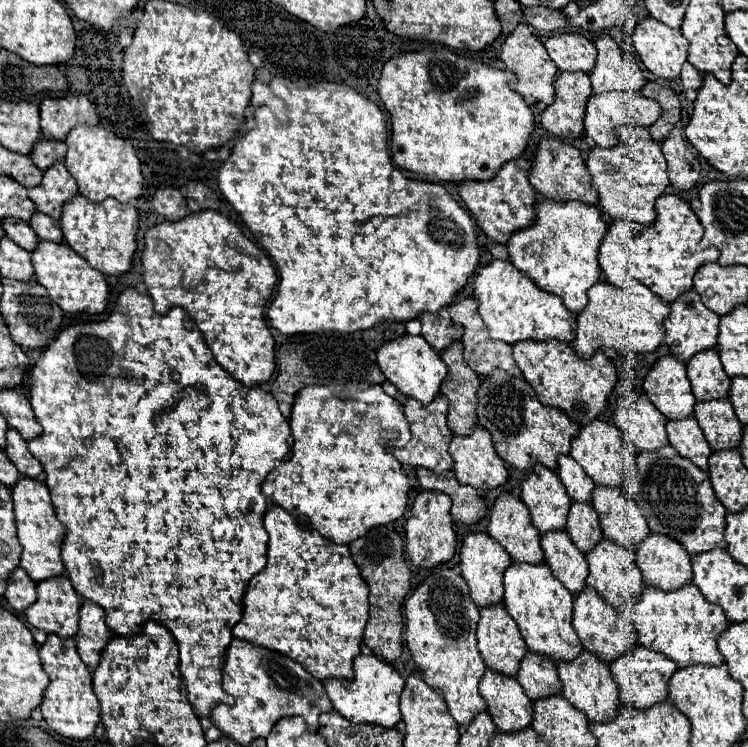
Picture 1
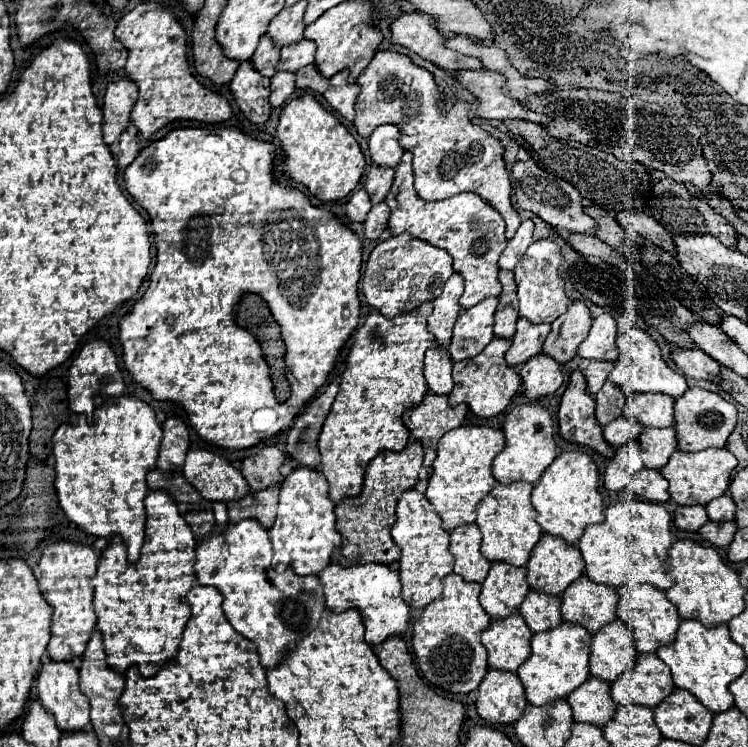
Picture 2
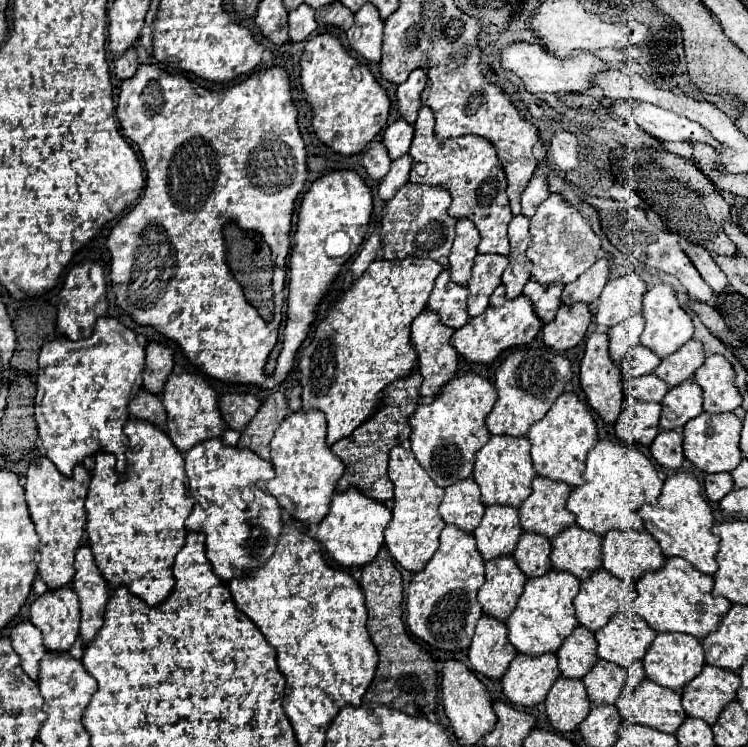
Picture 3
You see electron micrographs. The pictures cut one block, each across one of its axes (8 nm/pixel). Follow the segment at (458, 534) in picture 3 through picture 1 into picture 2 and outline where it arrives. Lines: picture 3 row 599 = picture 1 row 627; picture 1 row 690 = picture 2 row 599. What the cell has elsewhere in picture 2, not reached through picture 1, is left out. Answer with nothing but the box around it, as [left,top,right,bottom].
[412,574,492,694]

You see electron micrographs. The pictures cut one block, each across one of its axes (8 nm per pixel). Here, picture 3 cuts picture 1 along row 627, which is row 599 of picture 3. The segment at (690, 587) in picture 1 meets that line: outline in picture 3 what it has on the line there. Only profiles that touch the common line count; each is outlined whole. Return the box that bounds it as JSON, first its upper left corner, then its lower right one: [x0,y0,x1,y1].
[628,556,730,640]

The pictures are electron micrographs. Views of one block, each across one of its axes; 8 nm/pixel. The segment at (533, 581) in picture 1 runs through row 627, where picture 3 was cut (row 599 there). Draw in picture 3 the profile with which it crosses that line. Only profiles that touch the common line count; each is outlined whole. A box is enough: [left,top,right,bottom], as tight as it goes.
[506,568,580,656]

